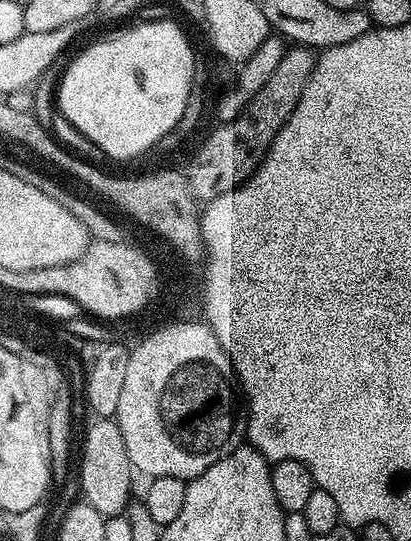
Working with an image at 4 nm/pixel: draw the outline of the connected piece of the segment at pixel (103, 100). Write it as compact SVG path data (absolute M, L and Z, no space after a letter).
M149 18L146 24L125 28L90 48L85 48L69 64L57 88L57 104L65 120L78 128L95 147L109 156L141 156L158 147L166 134L183 117L193 81L189 78L189 47L173 24L159 24Z

